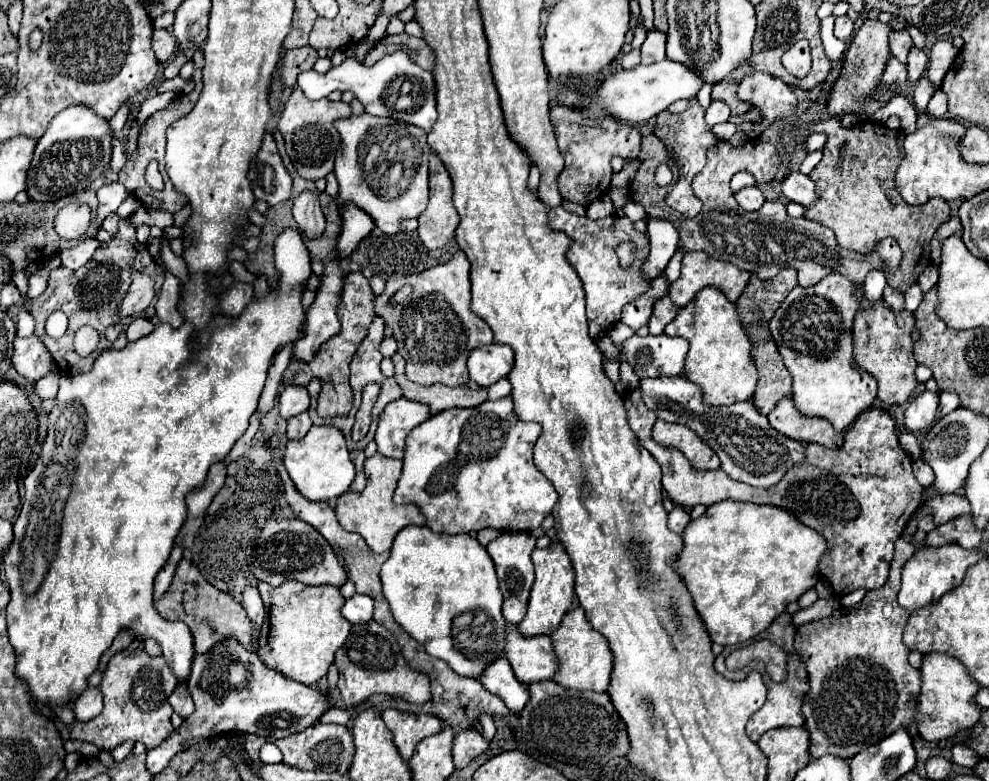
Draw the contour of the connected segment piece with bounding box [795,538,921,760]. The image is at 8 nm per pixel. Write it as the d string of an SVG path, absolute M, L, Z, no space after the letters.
M897 540L895 558L883 588L867 592L855 608L837 608L831 616L797 628L795 652L807 666L811 690L803 708L805 728L811 734L811 756L825 754L849 760L863 748L881 742L897 728L917 734L917 708L921 676L909 662L909 650L901 642L909 614L897 604L901 572L913 556L907 540Z

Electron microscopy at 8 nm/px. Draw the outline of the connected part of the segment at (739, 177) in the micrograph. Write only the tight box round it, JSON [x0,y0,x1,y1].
[731,172,755,192]

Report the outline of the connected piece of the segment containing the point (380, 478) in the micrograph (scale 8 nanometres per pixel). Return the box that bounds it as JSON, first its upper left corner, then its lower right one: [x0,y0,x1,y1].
[335,454,425,554]

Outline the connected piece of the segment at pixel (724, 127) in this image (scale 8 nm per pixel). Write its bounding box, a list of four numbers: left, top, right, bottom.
[713,122,737,140]

